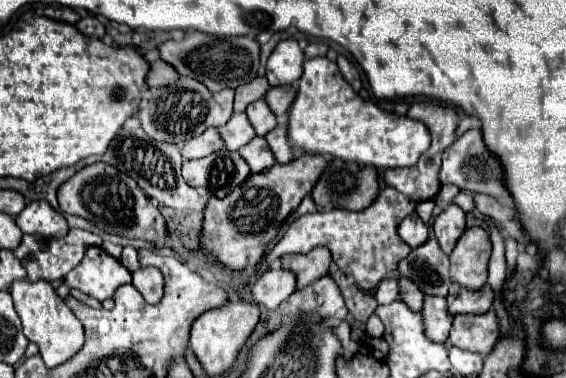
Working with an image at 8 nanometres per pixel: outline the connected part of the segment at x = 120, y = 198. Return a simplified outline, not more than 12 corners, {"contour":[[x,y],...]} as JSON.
{"contour":[[104,162],[58,188],[62,212],[106,234],[166,246],[166,222]]}

